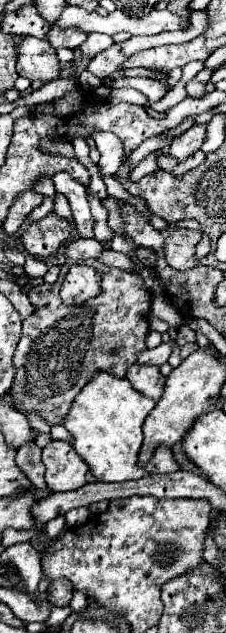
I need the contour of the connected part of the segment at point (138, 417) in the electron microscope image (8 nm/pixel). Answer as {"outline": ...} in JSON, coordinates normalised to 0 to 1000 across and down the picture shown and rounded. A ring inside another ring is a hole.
{"outline":[[[416,591],[416,600],[363,613],[336,626],[310,657],[292,660],[292,679],[327,686],[327,711],[398,736],[407,749],[442,761],[558,761],[611,758],[655,749],[735,749],[796,742],[761,711],[735,705],[695,708],[677,724],[637,736],[611,733],[611,714],[633,700],[628,670],[690,632],[619,622],[566,600],[522,600],[496,591]]]}

